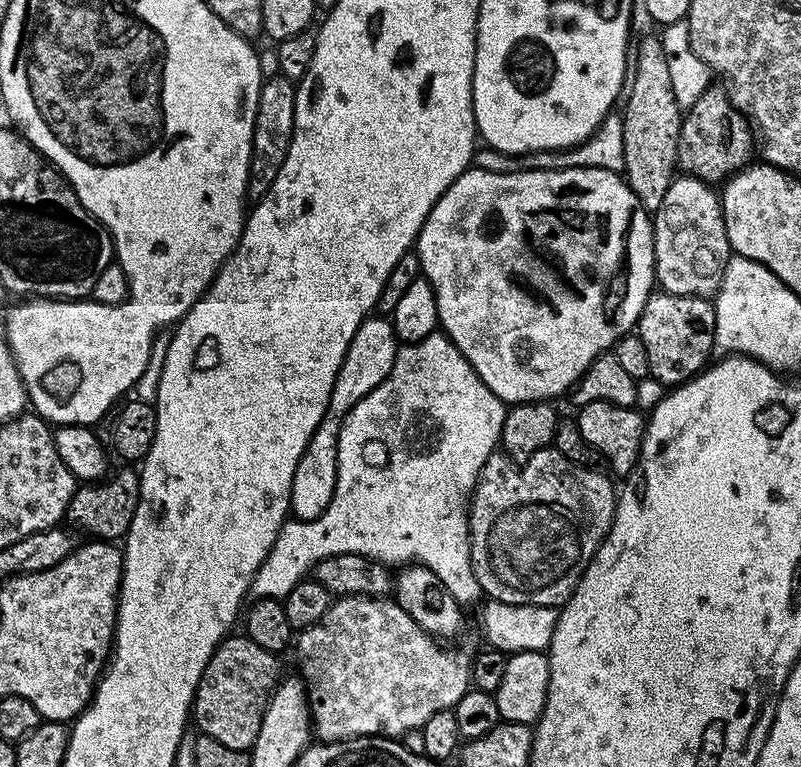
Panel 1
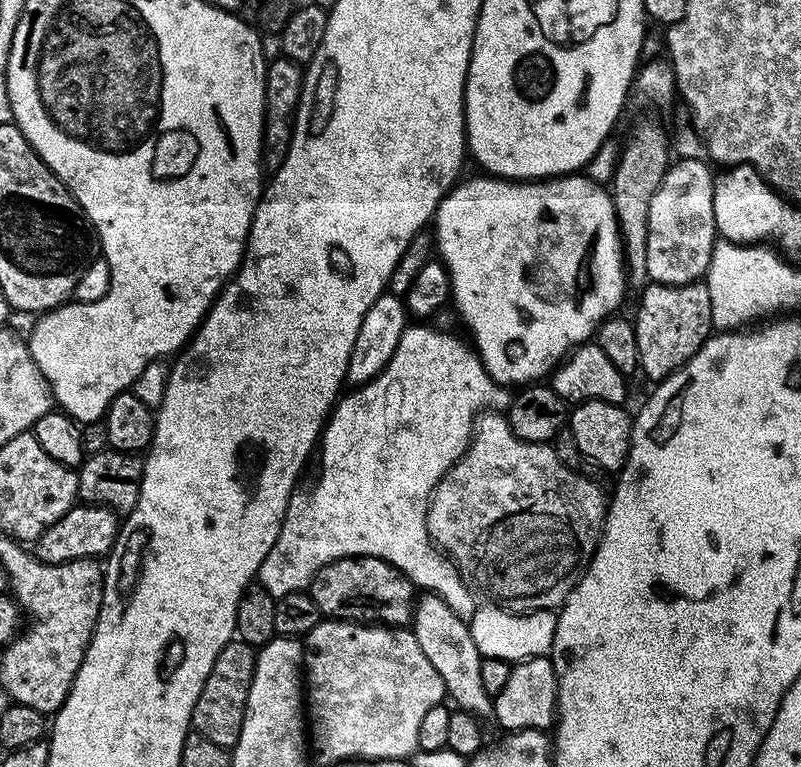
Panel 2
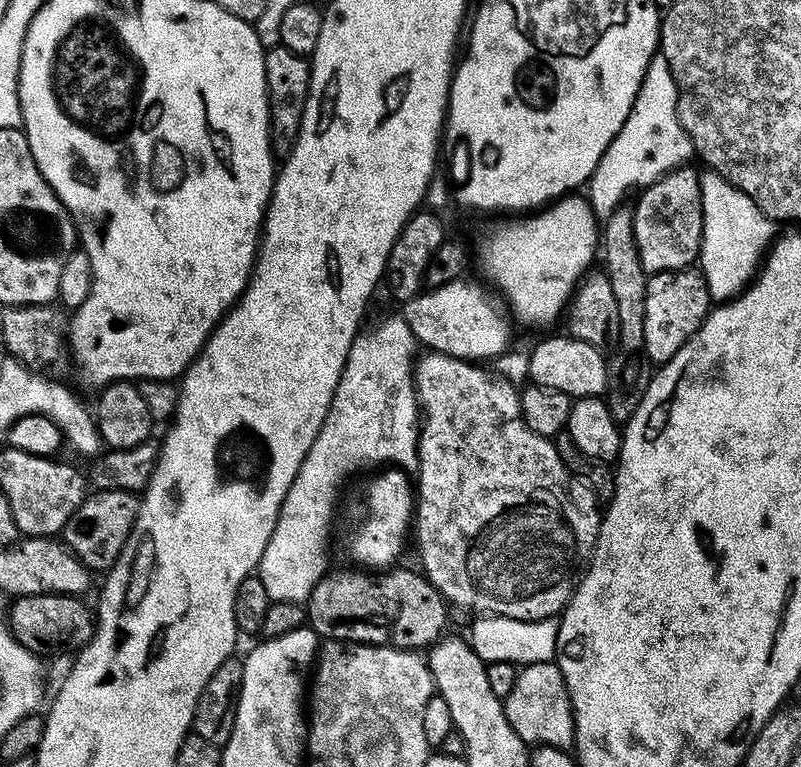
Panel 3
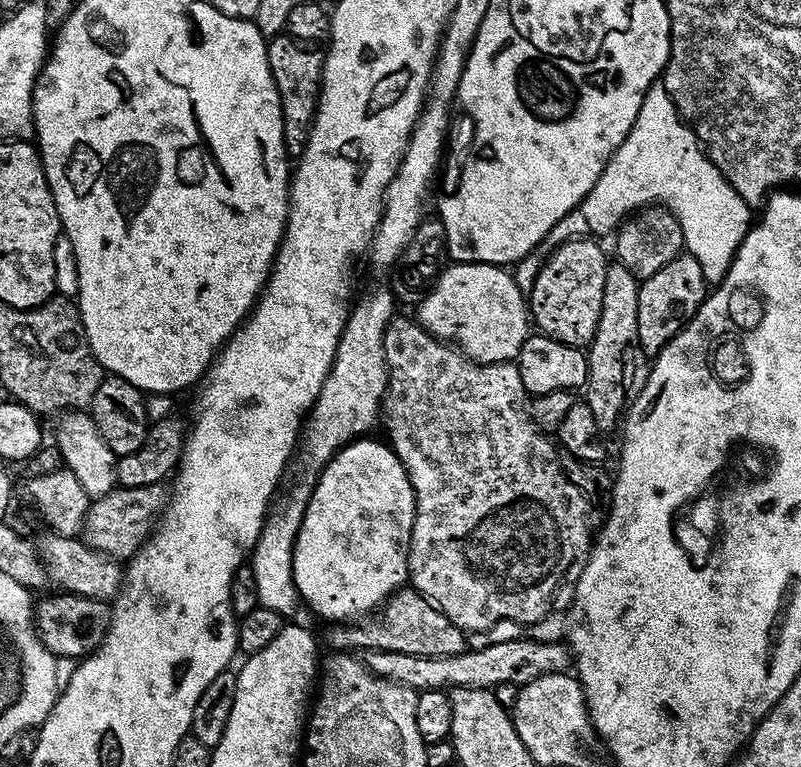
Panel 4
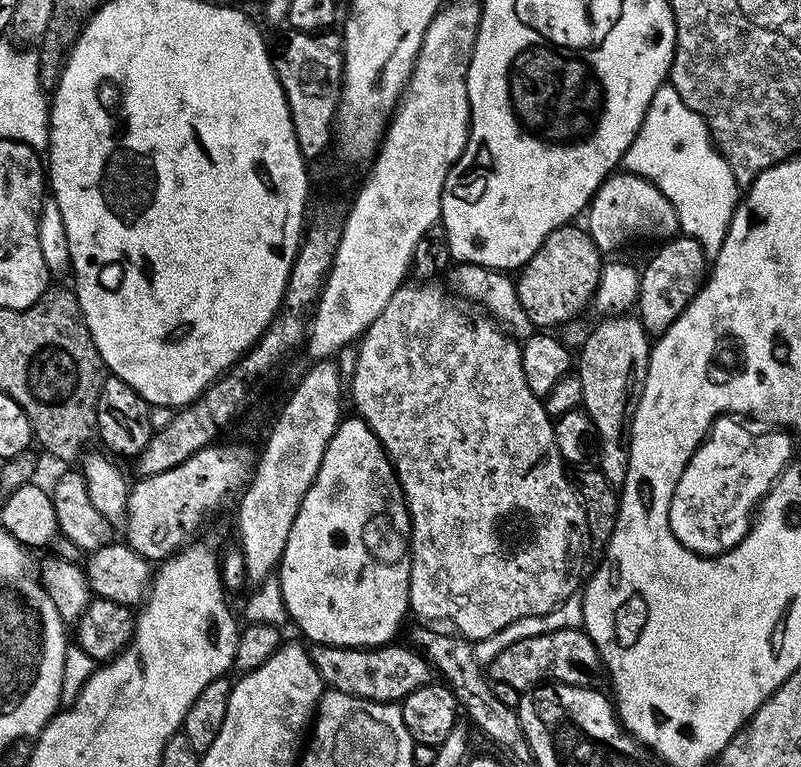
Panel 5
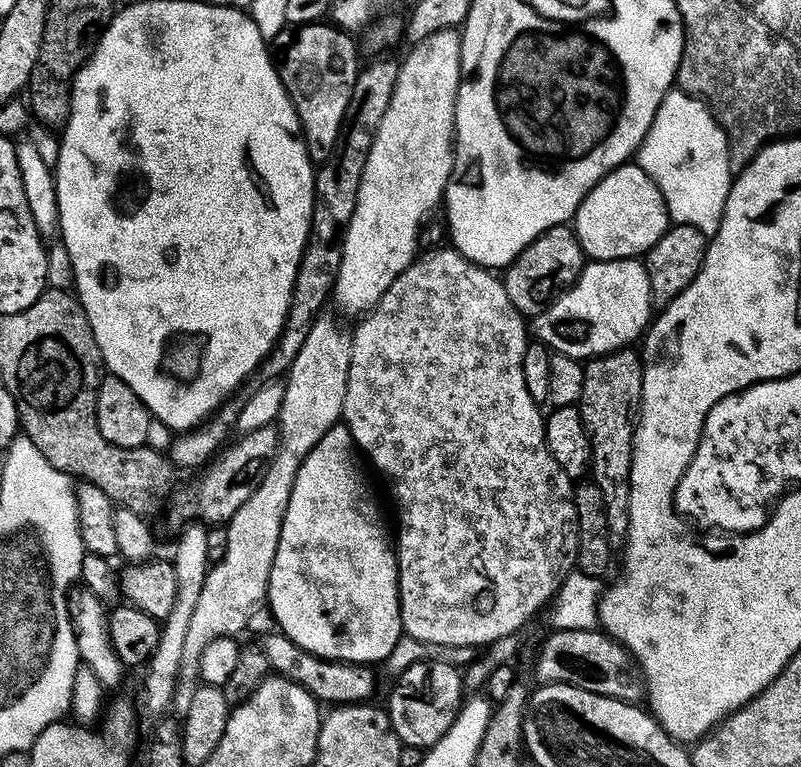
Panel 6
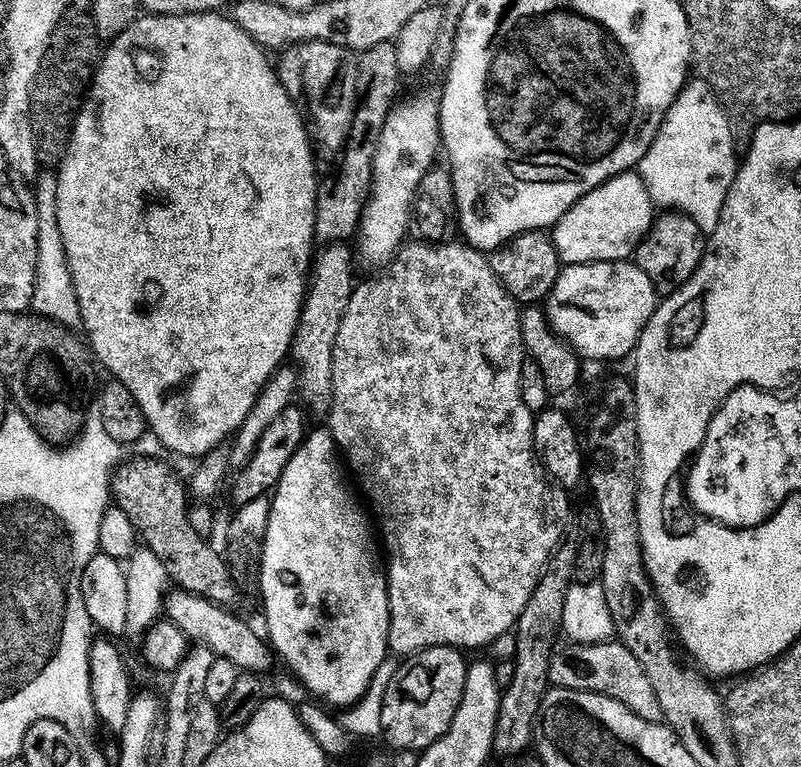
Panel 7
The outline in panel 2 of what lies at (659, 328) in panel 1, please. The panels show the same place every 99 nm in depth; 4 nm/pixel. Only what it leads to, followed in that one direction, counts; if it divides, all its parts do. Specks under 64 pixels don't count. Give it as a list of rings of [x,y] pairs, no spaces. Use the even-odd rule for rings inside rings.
[[[647,283],[639,293],[640,305],[636,308],[634,323],[636,337],[638,338],[638,358],[640,359],[639,371],[645,372],[652,382],[665,380],[670,374],[674,374],[698,354],[698,350],[708,337],[713,335],[712,311],[710,310],[710,290],[707,283],[695,284],[654,284]]]

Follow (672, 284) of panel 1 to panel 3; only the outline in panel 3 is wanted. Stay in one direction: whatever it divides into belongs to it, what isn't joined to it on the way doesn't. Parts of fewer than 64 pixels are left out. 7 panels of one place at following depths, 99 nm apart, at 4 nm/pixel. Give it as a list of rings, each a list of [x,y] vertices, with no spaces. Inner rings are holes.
[[[692,166],[675,168],[639,193],[640,201],[632,208],[634,242],[645,272],[673,272],[693,267],[699,261],[702,246],[701,173]]]

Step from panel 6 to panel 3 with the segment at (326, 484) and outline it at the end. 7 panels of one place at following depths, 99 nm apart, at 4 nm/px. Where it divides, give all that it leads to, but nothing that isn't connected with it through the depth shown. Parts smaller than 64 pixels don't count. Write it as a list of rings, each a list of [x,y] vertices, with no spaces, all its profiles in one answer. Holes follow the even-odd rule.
[[[395,466],[385,467],[377,476],[372,476],[368,480],[368,485],[364,488],[364,513],[360,516],[360,521],[356,524],[356,529],[352,532],[352,541],[348,544],[348,552],[352,555],[351,562],[356,566],[363,566],[368,570],[384,570],[395,565],[400,556],[400,551],[404,548],[404,539],[410,536],[410,521],[414,516],[414,486],[409,475]]]

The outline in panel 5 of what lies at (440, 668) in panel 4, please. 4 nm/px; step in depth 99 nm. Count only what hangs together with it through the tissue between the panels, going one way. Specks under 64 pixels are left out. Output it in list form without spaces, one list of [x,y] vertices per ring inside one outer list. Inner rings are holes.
[[[583,627],[563,628],[550,634],[534,634],[534,638],[522,638],[522,642],[506,646],[492,660],[490,676],[493,681],[514,686],[519,693],[524,694],[545,682],[583,688],[593,683],[592,679],[599,668],[601,671],[600,652]],[[400,642],[381,644],[379,648],[343,648],[333,644],[318,644],[310,653],[317,674],[331,691],[379,704],[394,704],[403,702],[414,690],[434,680],[432,664],[420,652],[408,648],[403,648]]]

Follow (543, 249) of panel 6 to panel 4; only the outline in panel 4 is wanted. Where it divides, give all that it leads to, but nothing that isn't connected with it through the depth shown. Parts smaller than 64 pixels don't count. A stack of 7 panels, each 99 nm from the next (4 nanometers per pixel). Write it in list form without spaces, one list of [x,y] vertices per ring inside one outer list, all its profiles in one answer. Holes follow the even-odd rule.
[[[592,238],[588,240],[568,240],[560,244],[548,256],[548,261],[536,272],[532,280],[531,290],[527,293],[527,303],[530,309],[530,320],[536,324],[543,335],[554,338],[563,344],[569,344],[575,348],[587,349],[592,343],[594,334],[598,330],[598,318],[602,318],[602,289],[606,286],[606,270],[610,263],[608,257],[599,248],[597,241]]]

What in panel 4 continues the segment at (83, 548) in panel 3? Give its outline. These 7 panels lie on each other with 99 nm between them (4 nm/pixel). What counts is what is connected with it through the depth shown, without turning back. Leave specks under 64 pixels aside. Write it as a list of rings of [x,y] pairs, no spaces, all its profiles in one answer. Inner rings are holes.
[[[164,484],[134,486],[133,488],[117,486],[106,495],[95,497],[89,503],[82,529],[82,539],[84,543],[106,554],[111,560],[127,562],[152,535],[152,530],[157,527],[165,507],[166,488]]]

